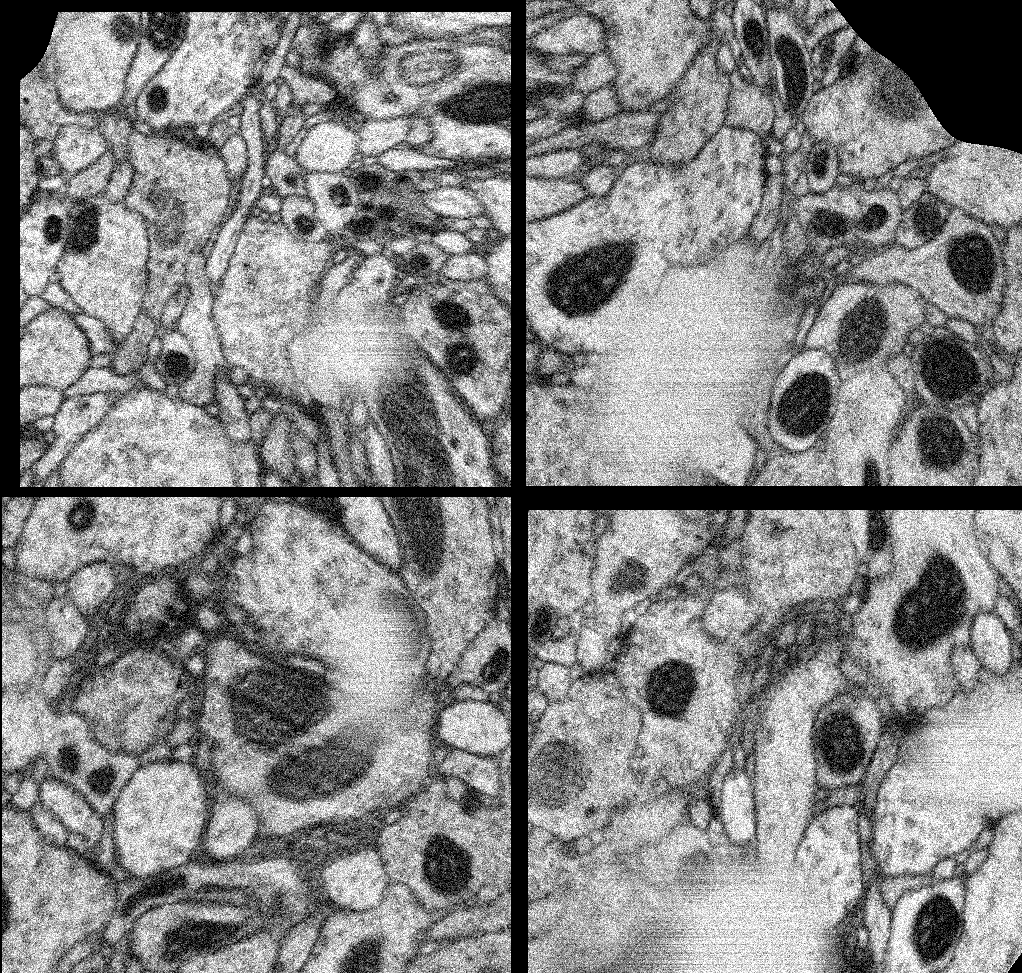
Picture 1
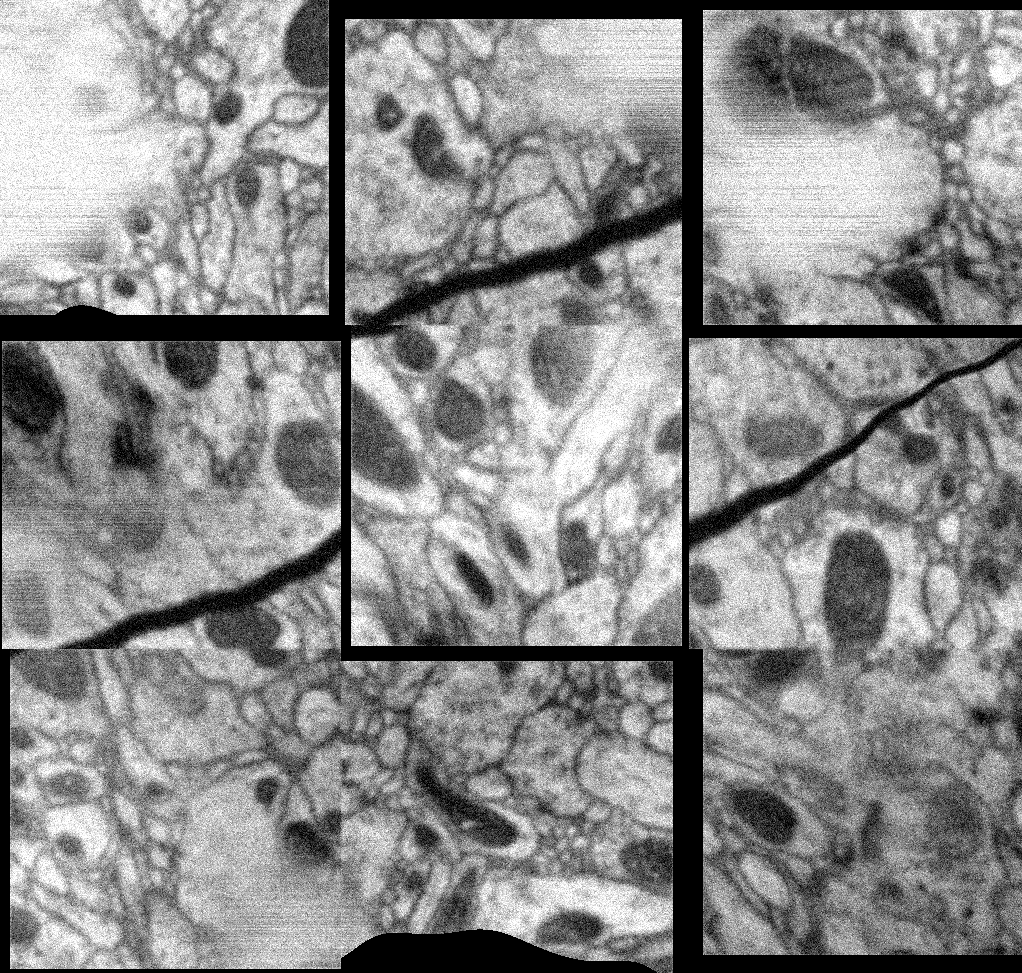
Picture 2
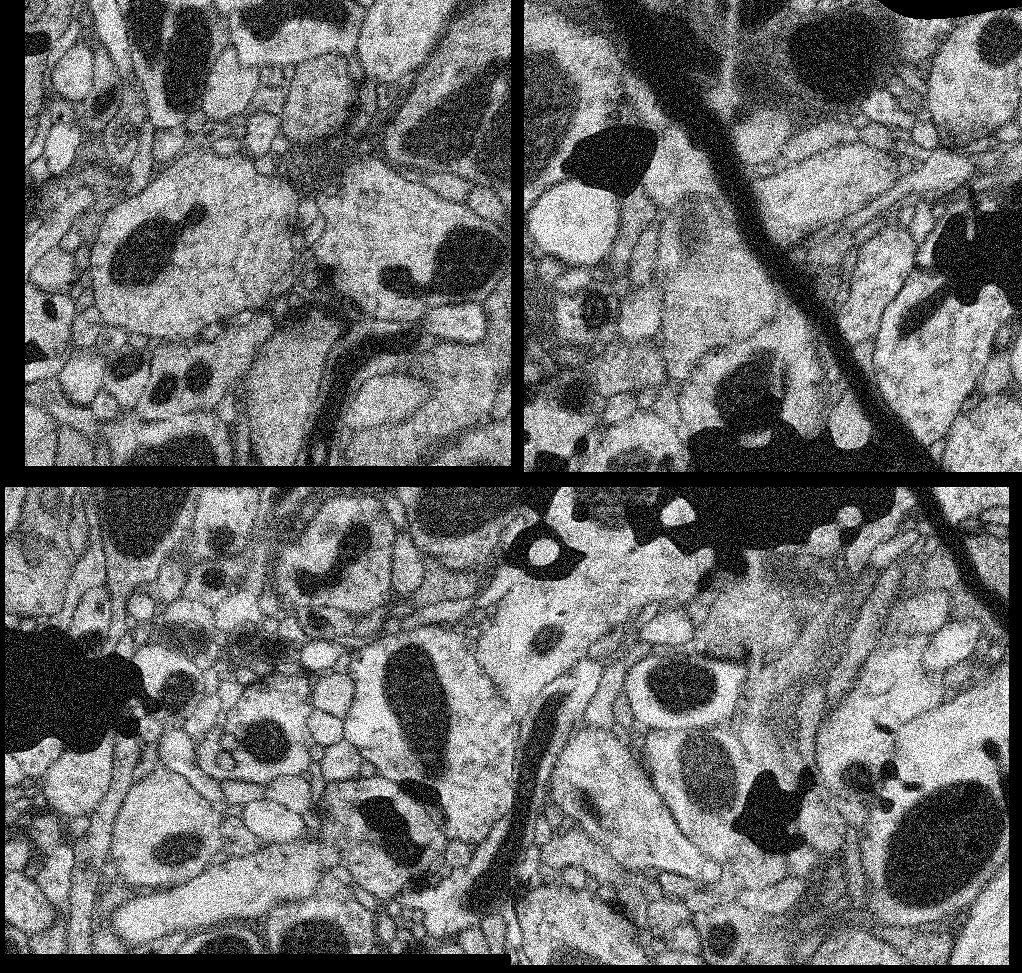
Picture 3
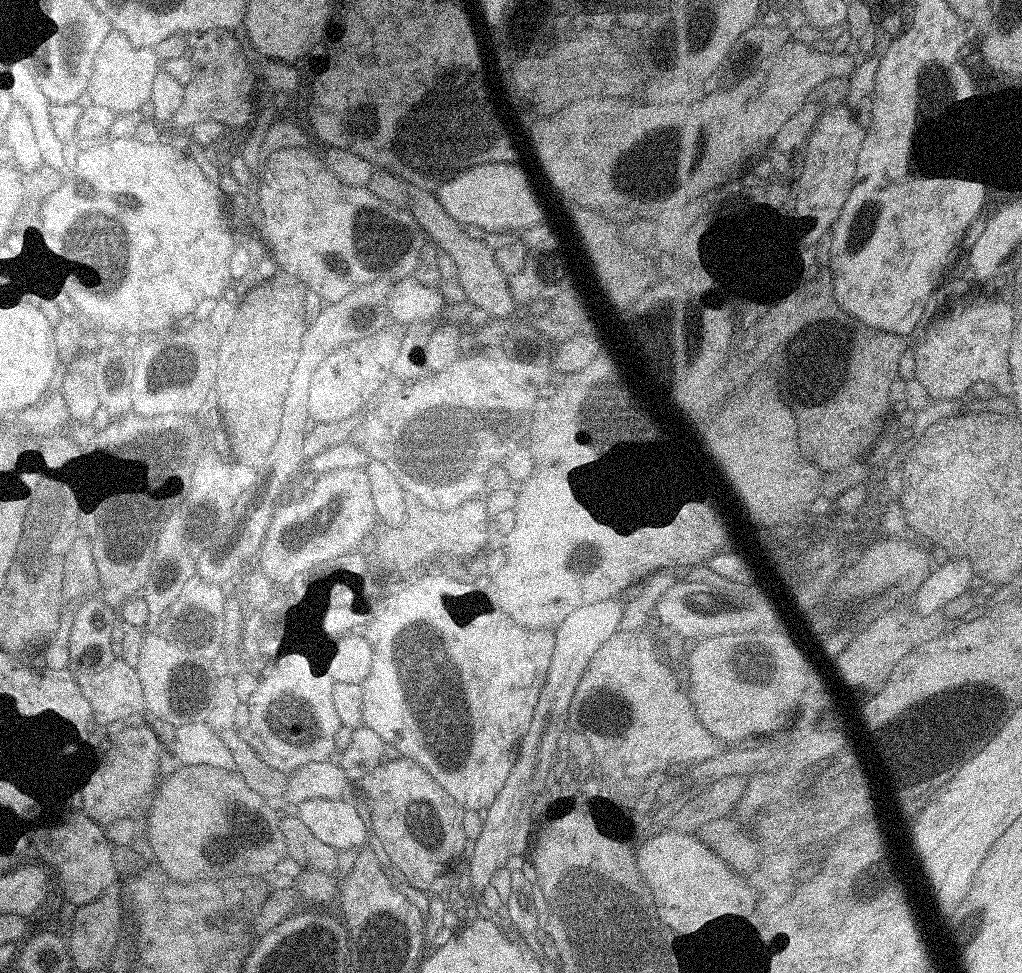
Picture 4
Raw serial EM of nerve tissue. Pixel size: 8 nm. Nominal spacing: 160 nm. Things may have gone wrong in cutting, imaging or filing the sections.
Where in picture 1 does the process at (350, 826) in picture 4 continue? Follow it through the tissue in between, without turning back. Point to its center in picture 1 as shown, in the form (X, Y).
(575, 34)

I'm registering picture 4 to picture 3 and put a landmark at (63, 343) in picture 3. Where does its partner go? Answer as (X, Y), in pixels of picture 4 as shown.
(52, 342)

